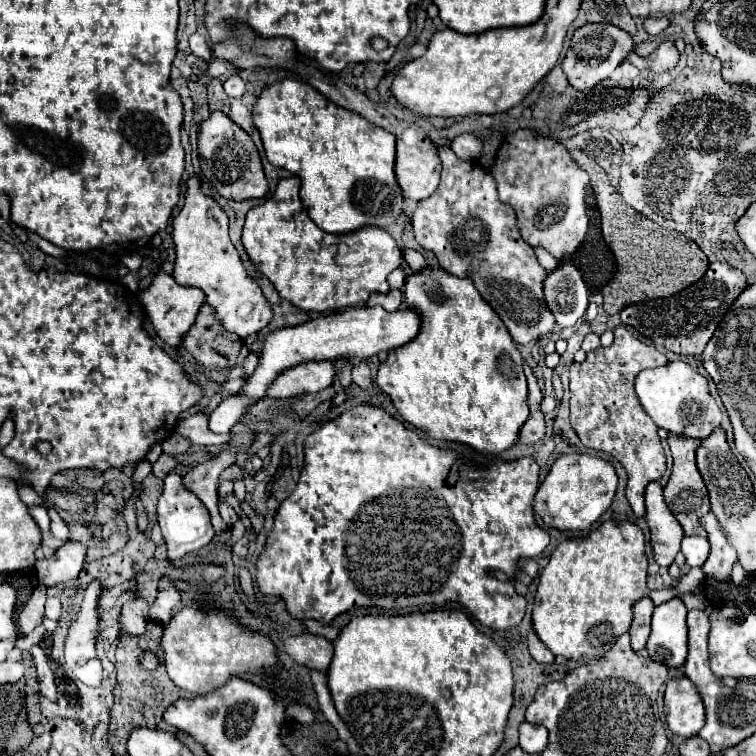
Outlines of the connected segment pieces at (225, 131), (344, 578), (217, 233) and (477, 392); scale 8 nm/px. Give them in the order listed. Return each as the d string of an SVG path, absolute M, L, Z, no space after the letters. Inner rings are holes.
M212 112L208 120L204 120L198 128L198 152L200 152L200 168L202 174L212 182L214 190L230 200L248 200L248 198L264 198L268 192L268 182L262 170L260 154L252 142L252 138L236 126L226 114Z
M356 406L356 408L352 408L350 412L342 412L338 418L326 422L318 432L314 432L314 434L310 434L310 436L306 438L306 442L304 442L304 470L302 470L302 474L300 474L298 486L296 486L296 490L278 506L278 512L276 512L276 516L274 516L274 526L272 526L270 534L268 534L268 540L266 540L266 550L262 550L262 554L260 554L258 560L256 560L254 578L256 578L258 590L260 590L262 594L266 594L266 596L278 596L278 598L282 598L282 600L286 602L288 612L290 612L294 618L298 618L298 620L308 620L308 618L312 618L312 620L318 620L318 622L322 622L322 624L330 624L336 616L340 616L340 614L344 614L344 612L348 612L348 610L352 610L352 608L360 608L360 606L368 606L368 608L374 606L374 608L382 608L382 610L392 610L394 606L396 606L396 608L408 608L408 606L430 606L430 604L440 606L440 604L446 604L446 602L458 602L458 604L462 604L464 608L468 608L468 610L472 612L472 616L474 616L482 626L488 626L488 628L492 628L492 630L508 630L508 628L518 626L518 624L522 622L522 618L524 618L524 612L526 612L526 598L524 598L524 596L518 596L516 590L514 590L514 580L516 580L516 572L518 572L518 562L524 560L524 558L536 558L536 556L542 554L544 548L550 544L550 534L536 524L536 520L534 520L534 510L532 510L532 500L534 500L534 494L536 494L536 490L538 490L538 474L540 474L540 468L538 468L538 464L536 464L532 458L520 458L520 460L514 460L514 462L496 460L496 462L490 464L488 468L472 468L472 466L468 466L468 464L462 462L462 470L460 470L458 482L456 482L454 486L448 486L448 484L446 484L446 478L448 478L448 470L450 470L450 466L452 466L454 462L462 462L456 452L440 450L440 448L430 446L426 440L422 440L420 436L416 436L416 432L408 430L400 420L392 418L388 412L384 412L382 408L376 408L376 406ZM490 568L496 568L496 570L506 572L506 574L508 574L508 580L506 580L506 582L500 582L500 580L496 580L494 576L488 576L488 570L490 570Z
M194 176L186 182L186 204L172 222L172 240L176 248L174 280L182 286L196 286L204 290L206 302L216 310L216 318L224 322L224 328L246 338L258 334L272 320L272 306L264 298L256 280L252 280L242 266L240 254L228 238L228 216L220 206L200 192L200 178Z
M432 266L406 278L406 302L424 314L424 326L420 328L416 342L392 350L388 360L380 364L376 374L380 390L390 396L406 422L434 440L460 442L480 454L500 454L514 446L530 410L526 402L528 388L522 370L522 354L504 322L488 302L484 302L468 278L460 280Z

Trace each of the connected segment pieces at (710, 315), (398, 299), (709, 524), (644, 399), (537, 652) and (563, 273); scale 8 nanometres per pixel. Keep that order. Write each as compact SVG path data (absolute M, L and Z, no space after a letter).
M712 262L708 272L690 288L660 300L648 300L630 304L620 310L620 320L626 326L636 328L640 334L650 338L656 346L672 350L682 356L700 356L718 328L728 306L740 296L740 290L746 286L746 276L742 270L726 264Z
M392 290L390 294L372 293L366 306L372 307L380 305L384 310L394 312L394 310L400 308L400 304L402 304L402 292L400 290Z
M710 512L702 518L702 526L708 532L708 540L712 544L708 562L702 566L702 572L706 576L712 576L718 582L726 582L726 580L730 580L732 566L736 562L736 550L724 538L724 532L720 530L720 524L716 524L716 518Z
M682 360L640 372L636 378L636 394L644 406L644 412L654 420L658 428L700 440L708 438L716 428L720 428L722 412L710 394L708 380Z
M534 632L528 634L528 650L530 650L532 658L542 662L542 664L552 664L554 662L554 654L540 642L540 638Z
M570 254L564 256L556 270L546 274L544 298L560 328L572 328L586 314L588 288Z

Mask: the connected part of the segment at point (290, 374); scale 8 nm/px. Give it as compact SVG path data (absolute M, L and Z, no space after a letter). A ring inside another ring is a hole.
M328 360L320 362L302 362L296 364L282 374L268 386L268 398L292 398L298 394L314 394L328 388L334 382L334 368Z

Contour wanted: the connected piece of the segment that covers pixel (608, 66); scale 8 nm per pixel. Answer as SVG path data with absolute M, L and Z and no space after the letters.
M586 22L582 28L578 28L570 40L570 48L562 60L562 70L568 76L570 86L576 90L590 90L598 82L606 80L626 58L630 52L634 52L636 44L632 36L614 24L606 22Z

